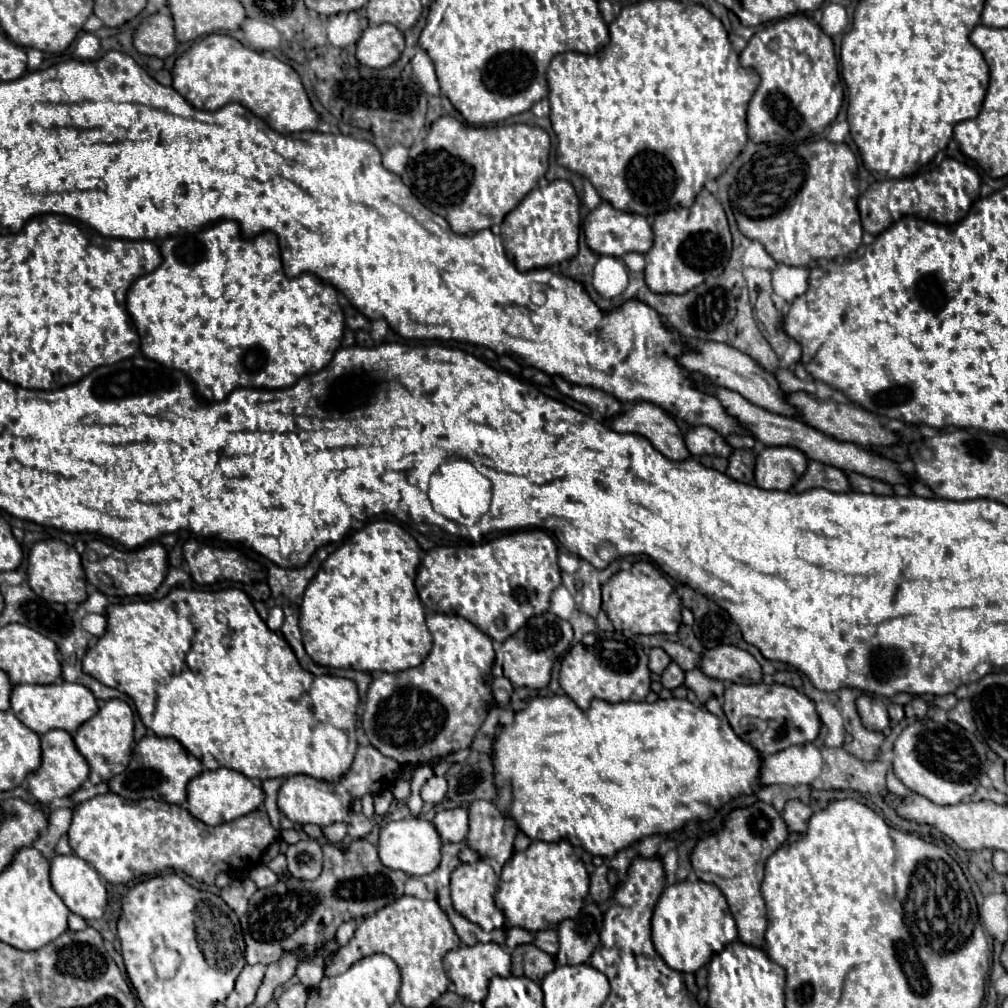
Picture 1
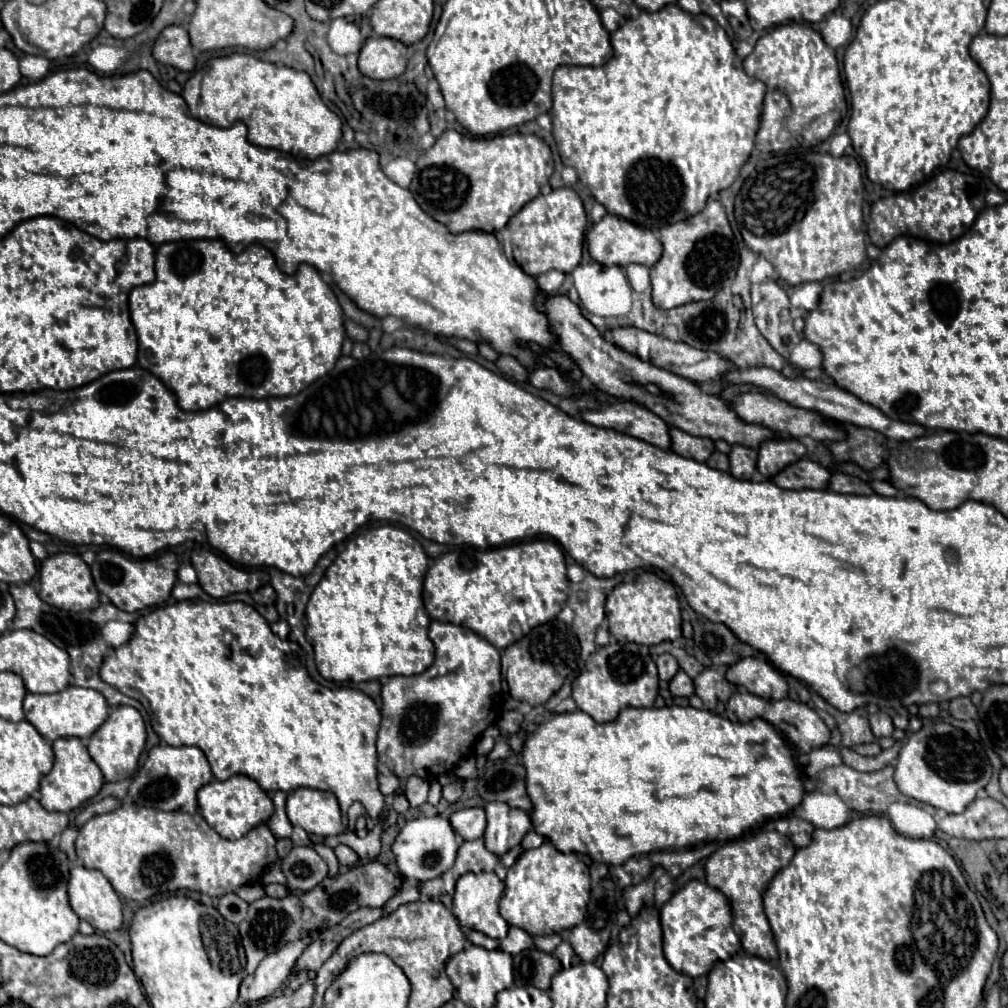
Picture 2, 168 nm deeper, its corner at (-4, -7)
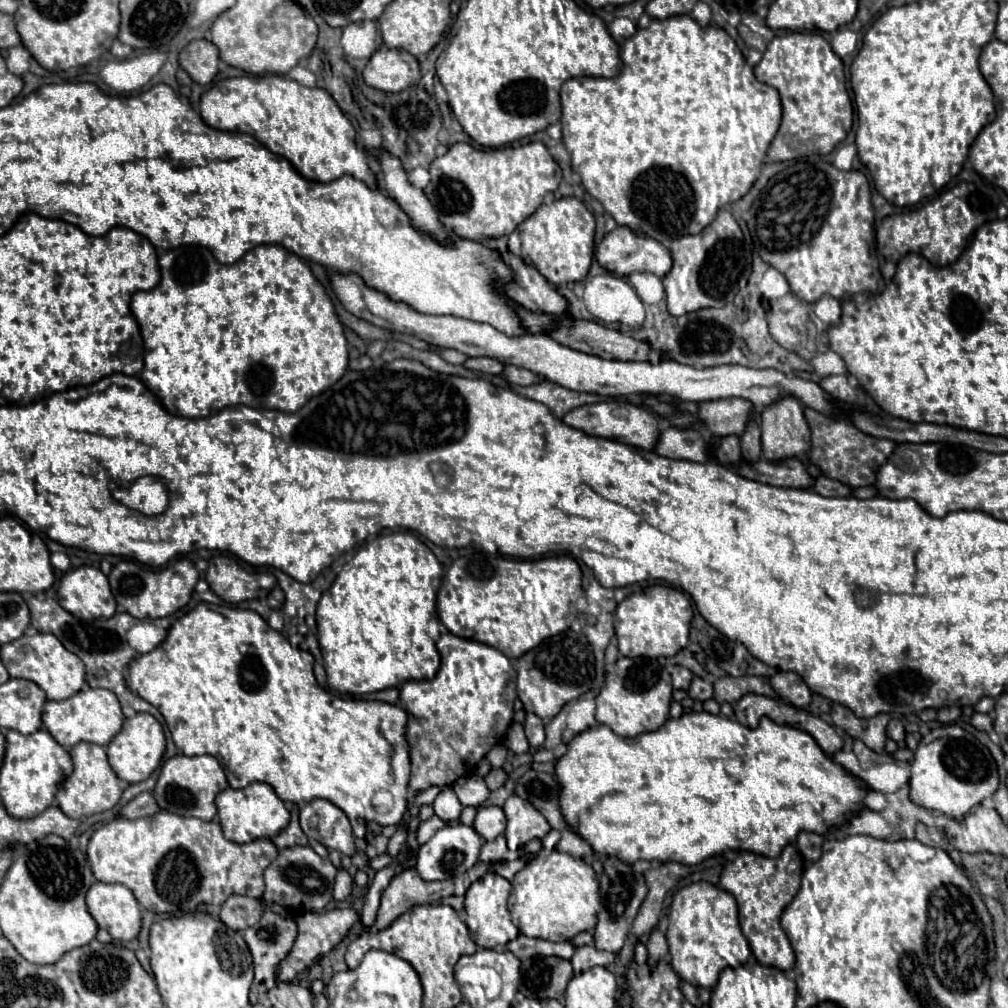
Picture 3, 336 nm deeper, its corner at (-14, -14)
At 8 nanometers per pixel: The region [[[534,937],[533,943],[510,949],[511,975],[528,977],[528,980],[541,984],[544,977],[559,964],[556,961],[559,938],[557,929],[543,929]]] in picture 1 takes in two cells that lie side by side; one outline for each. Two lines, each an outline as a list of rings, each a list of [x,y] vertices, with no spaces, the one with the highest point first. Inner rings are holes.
[[[543,929],[538,931],[534,935],[533,945],[536,945],[538,949],[556,957],[559,952],[559,938],[557,929]]]
[[[533,943],[517,945],[510,949],[510,954],[511,975],[528,977],[538,984],[559,964],[556,957],[538,949]]]

